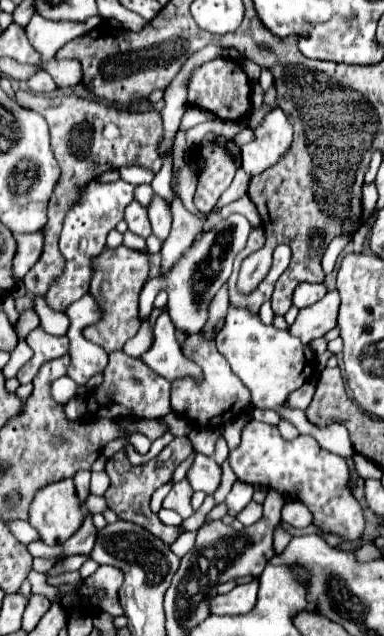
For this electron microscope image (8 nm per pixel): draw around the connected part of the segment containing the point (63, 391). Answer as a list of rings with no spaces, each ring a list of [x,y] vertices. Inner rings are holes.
[[[69,376],[53,382],[53,398],[57,398],[57,402],[69,402],[71,398],[77,396],[77,390],[79,390],[79,384],[73,382]]]

